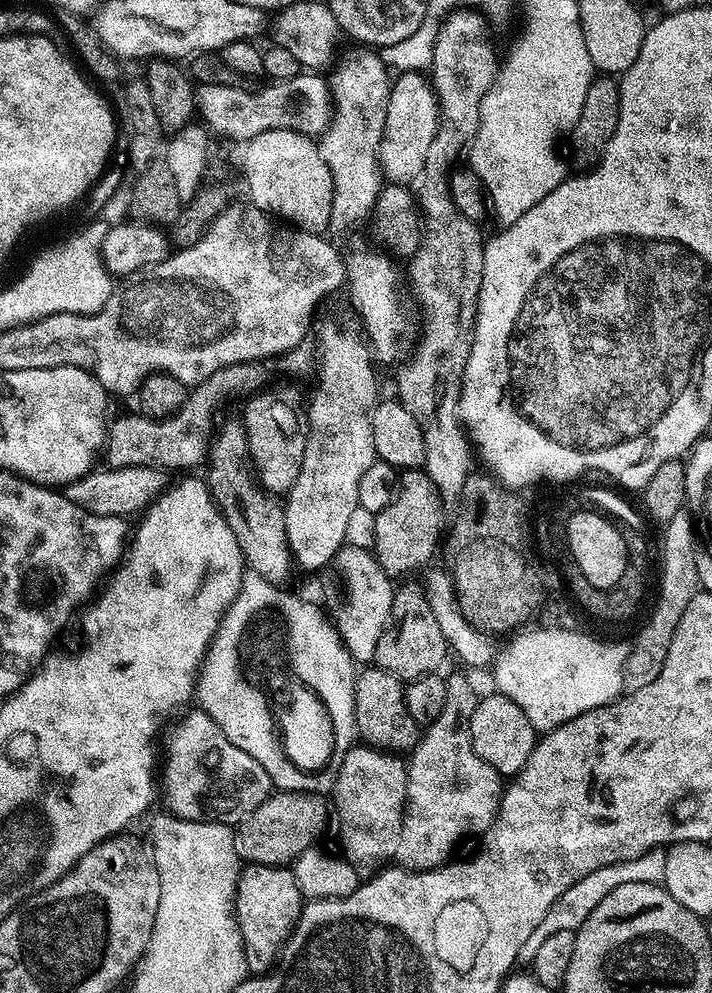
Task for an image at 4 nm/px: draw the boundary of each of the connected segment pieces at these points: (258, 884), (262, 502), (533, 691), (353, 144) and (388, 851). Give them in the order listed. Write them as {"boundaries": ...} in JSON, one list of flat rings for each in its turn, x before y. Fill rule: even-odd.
{"boundaries":[[[245,863,236,883,234,915,244,943,249,973,264,974,275,965,300,916,302,897,291,867]],[[239,419,228,420,220,429,215,429,206,457,207,468,206,483,212,491,212,500,226,518,226,526,234,530,234,538,242,550,245,565,264,580,280,582,284,576,284,567,288,562,290,564,284,543,284,505,260,485,252,467,246,430]],[[539,635,537,637,511,637,508,648,501,649,494,661,496,668,495,691,501,696,509,696,514,703,530,718,537,733,553,732,558,726,578,718,604,704,611,704,624,692,621,683,621,663,625,661,625,647,605,647,592,644,584,637,562,635]],[[360,50,357,56,348,56,344,61,341,59,339,61,340,66,337,68,336,73,330,76,330,87,332,90,332,101,334,103,334,115,332,118,332,125,328,128,326,133,326,141,328,140,328,148,326,144,326,159,328,165,330,166,330,172,334,178,334,206,330,206,330,222,332,223,331,231,344,232,347,228,352,228,355,224,360,224,363,222,367,216,371,217,373,215,376,204,380,200,380,189,384,187,386,183,386,177,382,171,382,165,380,163,380,146,384,142,384,127,386,126,386,106,388,105,388,90,390,87,390,69,388,65,384,64,379,55,372,50]],[[360,742,339,757,335,772,330,788,330,804,334,809,334,828,336,824,340,831,344,859,357,870,376,870,387,865,398,850,398,838,402,838,407,763,395,752]]]}

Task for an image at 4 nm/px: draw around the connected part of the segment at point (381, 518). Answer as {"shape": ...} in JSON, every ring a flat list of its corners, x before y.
{"shape":[[408,470,399,477,398,487,391,502,378,513,375,513,372,524,372,544,374,555,377,563,380,564,382,571,388,576,397,578,403,572,412,572,415,568,420,568,432,555,437,555,438,543,442,538,442,528,440,526,444,522,444,512,442,509,442,501,437,491,437,487,432,484,432,480,428,477,427,472,423,470]]}

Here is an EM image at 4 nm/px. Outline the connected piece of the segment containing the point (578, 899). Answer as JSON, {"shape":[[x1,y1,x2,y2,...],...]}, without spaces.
{"shape":[[652,848,646,854,642,854,630,862,602,866,602,870,594,870,594,874,586,874,586,878,582,878,582,882,574,882,574,886,570,886,570,890,566,890,566,894,562,894,562,898,558,898,558,902,554,902,554,906,550,906,546,918,542,918,542,922,538,922,534,934,530,934,530,938,526,938,526,943,520,951,519,963,524,966,531,965,542,942,546,942,546,938,554,938,554,934,560,933,561,930,575,932,582,926,582,922,586,918,590,918,590,910,594,910,594,906,598,906,598,902,602,902,602,898,606,898,606,894,618,890,618,886,626,886,626,882,660,884,665,874,666,851,664,848]]}

